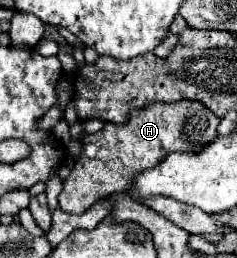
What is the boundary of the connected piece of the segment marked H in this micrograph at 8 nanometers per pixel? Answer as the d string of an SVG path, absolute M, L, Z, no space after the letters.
M179 100L175 104L153 102L145 108L131 110L125 124L105 122L105 126L99 132L81 138L83 150L81 150L75 166L71 168L69 178L63 182L63 192L58 197L60 208L69 214L82 214L95 202L105 199L113 193L127 191L129 180L133 178L133 174L155 166L169 152L197 152L201 146L209 144L217 136L219 122L221 122L221 118L217 118L207 106L203 106L197 100Z

